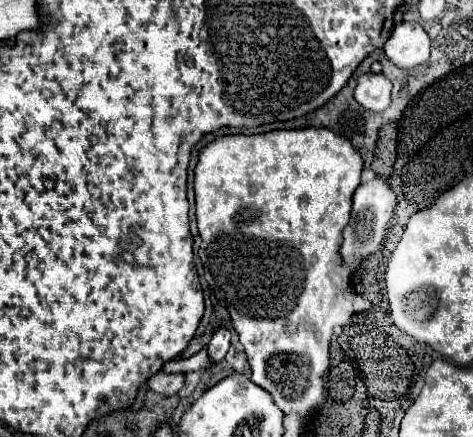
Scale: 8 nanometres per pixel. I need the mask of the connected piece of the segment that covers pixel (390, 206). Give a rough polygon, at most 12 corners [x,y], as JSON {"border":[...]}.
{"border":[[374,177],[354,193],[340,247],[354,273],[382,245],[396,195]]}

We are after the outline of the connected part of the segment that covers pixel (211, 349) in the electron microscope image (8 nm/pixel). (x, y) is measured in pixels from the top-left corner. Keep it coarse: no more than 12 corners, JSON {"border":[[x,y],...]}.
{"border":[[228,327],[214,331],[208,353],[214,361],[224,359],[232,333]]}

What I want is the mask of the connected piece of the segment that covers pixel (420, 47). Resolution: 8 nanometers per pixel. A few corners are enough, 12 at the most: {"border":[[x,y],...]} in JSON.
{"border":[[402,21],[386,41],[394,65],[428,61],[430,37],[420,23]]}

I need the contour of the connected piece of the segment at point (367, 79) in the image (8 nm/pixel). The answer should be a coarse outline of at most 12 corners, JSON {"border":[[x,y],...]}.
{"border":[[382,73],[358,79],[354,99],[370,111],[390,105],[392,83]]}

